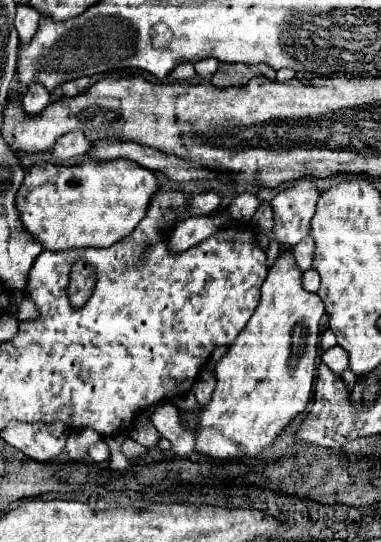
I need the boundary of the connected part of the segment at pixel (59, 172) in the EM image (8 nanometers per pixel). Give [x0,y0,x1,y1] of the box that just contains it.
[17,158,157,250]

